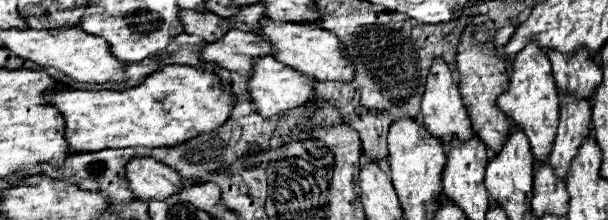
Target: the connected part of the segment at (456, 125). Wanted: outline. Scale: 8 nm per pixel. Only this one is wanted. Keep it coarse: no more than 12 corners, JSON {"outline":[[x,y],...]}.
{"outline":[[434,58],[420,112],[430,134],[472,136],[450,66]]}

